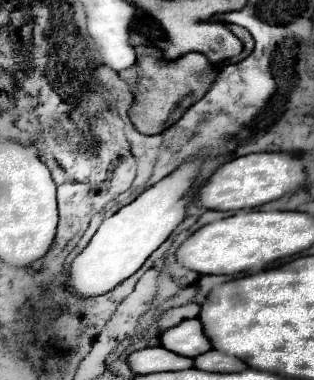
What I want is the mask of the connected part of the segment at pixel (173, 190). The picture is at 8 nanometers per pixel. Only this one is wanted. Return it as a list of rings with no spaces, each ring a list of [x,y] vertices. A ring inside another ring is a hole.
[[[201,156],[191,158],[181,164],[173,174],[147,188],[131,204],[123,206],[119,212],[101,222],[99,230],[93,234],[89,244],[71,262],[71,272],[67,286],[77,298],[93,298],[111,292],[125,278],[135,274],[153,250],[157,250],[175,226],[185,218],[185,206],[191,200],[191,186],[199,172]]]

